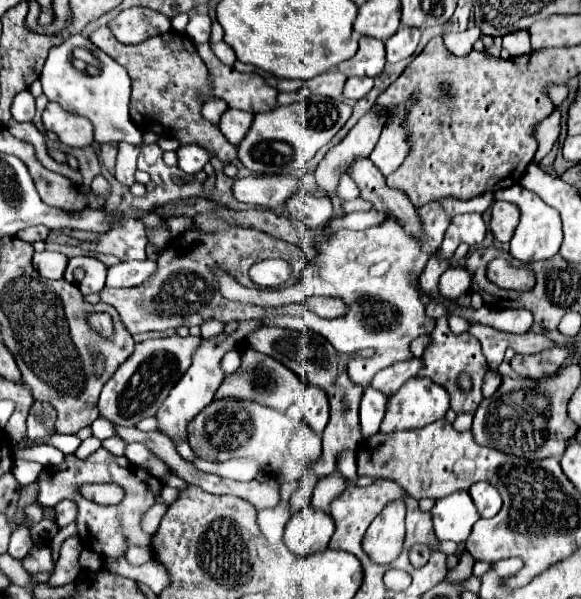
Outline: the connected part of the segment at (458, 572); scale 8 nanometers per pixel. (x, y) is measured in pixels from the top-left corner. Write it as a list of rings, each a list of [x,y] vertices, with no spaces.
[[[464,550],[464,552],[460,554],[458,566],[448,572],[448,580],[452,580],[452,582],[462,582],[462,580],[466,580],[468,576],[472,576],[472,566],[474,566],[474,558],[468,554],[468,550]]]

